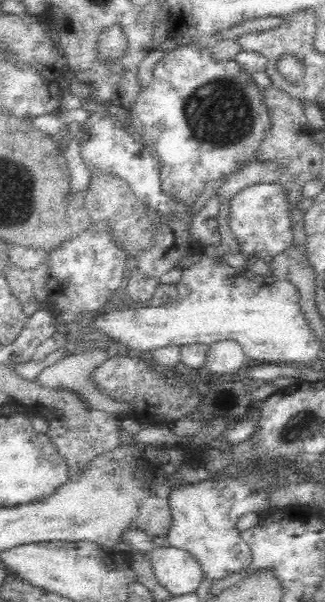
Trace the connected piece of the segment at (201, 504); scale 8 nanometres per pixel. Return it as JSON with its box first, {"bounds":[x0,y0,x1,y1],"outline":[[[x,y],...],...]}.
{"bounds":[168,481,265,583],"outline":[[[232,481],[202,482],[196,487],[181,489],[171,494],[172,515],[174,526],[168,532],[170,545],[191,552],[197,558],[205,580],[219,583],[230,573],[244,569],[251,561],[250,547],[241,537],[236,528],[240,516],[250,510],[265,508],[263,496],[252,491],[252,481],[246,485]]]}

